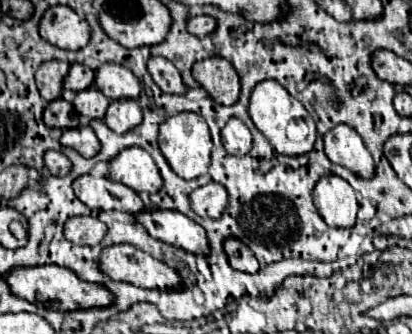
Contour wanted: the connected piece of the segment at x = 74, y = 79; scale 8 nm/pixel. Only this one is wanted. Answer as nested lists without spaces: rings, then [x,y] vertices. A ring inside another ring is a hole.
[[[71,65],[69,69],[69,75],[65,79],[65,89],[71,89],[71,91],[83,91],[83,89],[89,89],[95,81],[95,71],[85,67],[85,65]]]

